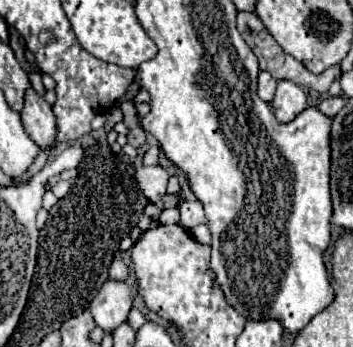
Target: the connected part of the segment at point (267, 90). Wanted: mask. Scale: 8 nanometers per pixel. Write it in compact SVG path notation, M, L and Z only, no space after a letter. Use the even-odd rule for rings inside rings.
M260 72L258 76L258 96L264 100L264 102L270 102L274 98L274 92L276 92L276 80L268 74L268 72Z

